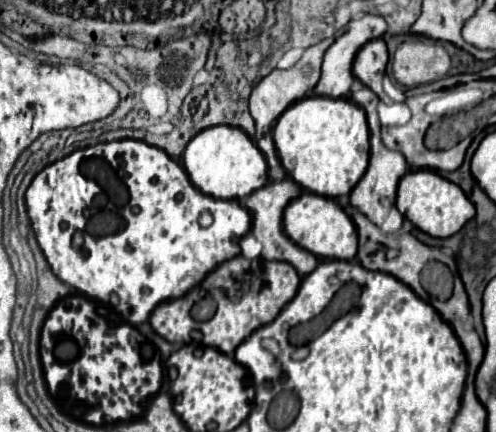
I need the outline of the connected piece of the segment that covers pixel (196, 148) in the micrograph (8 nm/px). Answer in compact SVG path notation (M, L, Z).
M211 126L201 130L183 152L183 168L201 192L225 200L249 196L269 182L265 156L241 128L233 126Z

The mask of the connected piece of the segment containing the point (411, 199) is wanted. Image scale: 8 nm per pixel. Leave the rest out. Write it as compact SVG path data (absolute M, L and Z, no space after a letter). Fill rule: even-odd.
M431 170L407 172L399 182L395 206L415 228L423 230L425 234L429 234L433 238L449 238L449 236L453 236L475 214L473 204L463 194L463 190L457 184L437 176Z

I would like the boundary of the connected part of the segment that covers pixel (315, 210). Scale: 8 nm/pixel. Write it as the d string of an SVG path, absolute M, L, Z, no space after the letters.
M311 192L297 196L283 212L285 234L301 248L309 250L317 258L351 260L357 252L357 228L345 210L331 198L321 198Z

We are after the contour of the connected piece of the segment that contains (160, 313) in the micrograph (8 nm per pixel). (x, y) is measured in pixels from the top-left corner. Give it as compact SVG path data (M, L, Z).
M235 256L219 268L215 268L207 278L205 278L205 290L207 294L217 302L217 312L211 320L207 322L197 322L189 316L189 310L183 308L183 298L165 302L153 310L149 324L159 334L171 344L205 344L211 348L217 348L219 352L233 356L235 348L251 336L257 328L269 324L281 308L297 294L297 288L301 284L301 276L289 262L267 262L261 258L255 260L245 260L243 256Z

